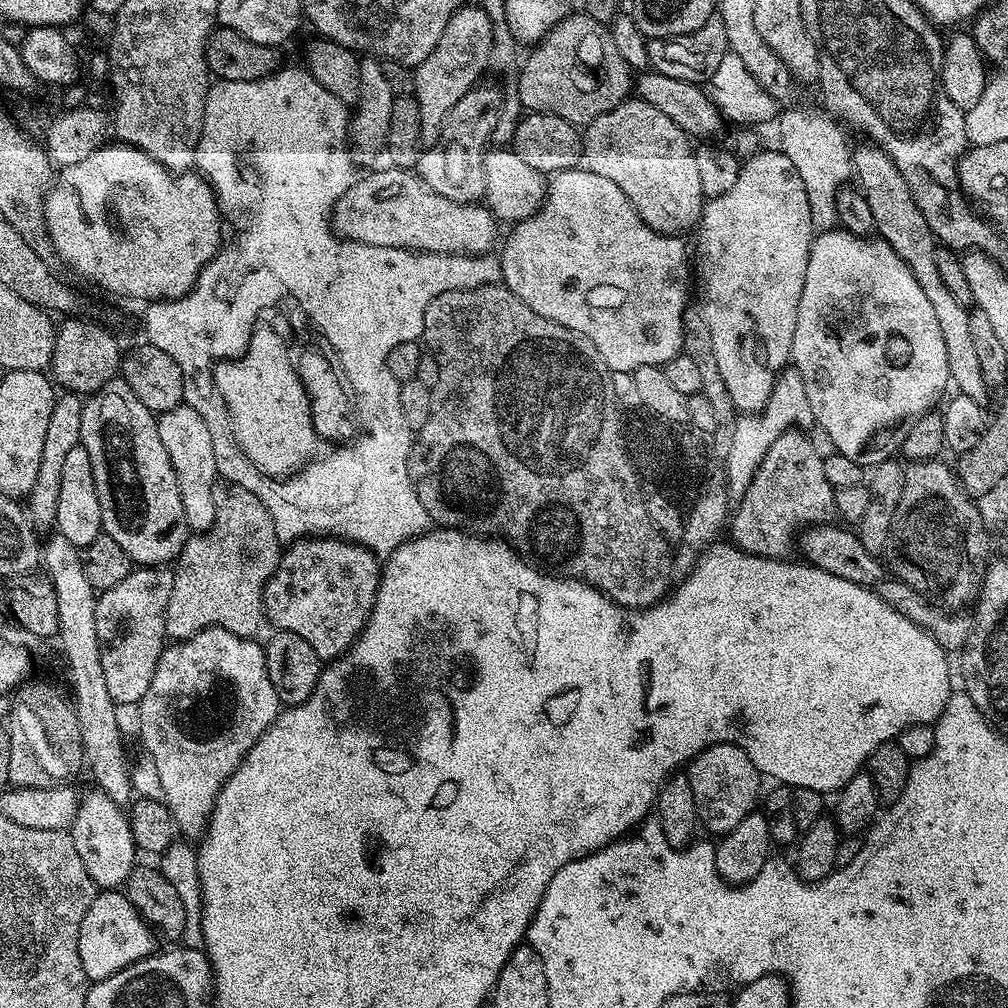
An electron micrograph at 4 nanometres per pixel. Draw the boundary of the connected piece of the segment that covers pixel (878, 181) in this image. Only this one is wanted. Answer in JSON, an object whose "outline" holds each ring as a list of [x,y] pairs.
{"outline":[[[871,142],[863,143],[853,149],[853,171],[855,179],[860,180],[859,189],[870,207],[875,233],[910,266],[918,286],[929,299],[934,315],[937,316],[938,326],[941,327],[942,338],[945,339],[947,368],[953,387],[956,386],[955,389],[972,402],[981,406],[987,405],[990,389],[982,377],[977,353],[971,341],[968,327],[969,309],[954,298],[954,294],[950,293],[939,277],[938,266],[935,265],[938,242],[930,230],[929,223],[914,202],[905,179],[887,152]]]}

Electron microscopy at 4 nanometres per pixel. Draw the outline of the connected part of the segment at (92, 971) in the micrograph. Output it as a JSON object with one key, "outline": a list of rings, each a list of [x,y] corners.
{"outline":[[[101,891],[94,901],[94,912],[95,915],[100,915],[102,923],[113,924],[117,932],[81,930],[78,934],[78,958],[82,958],[82,970],[86,970],[89,981],[95,982],[110,978],[118,974],[118,970],[144,960],[157,951],[157,937],[150,931],[149,925],[141,919],[140,913],[132,907],[123,891]]]}

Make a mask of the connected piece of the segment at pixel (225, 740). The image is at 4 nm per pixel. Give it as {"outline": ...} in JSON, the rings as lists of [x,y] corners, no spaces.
{"outline":[[[203,628],[189,640],[169,643],[158,658],[154,678],[150,678],[150,690],[140,699],[140,740],[152,755],[156,780],[164,791],[164,805],[170,810],[177,831],[186,834],[185,837],[198,838],[204,834],[209,814],[216,805],[216,795],[282,711],[266,670],[265,645],[256,642],[225,628]]]}

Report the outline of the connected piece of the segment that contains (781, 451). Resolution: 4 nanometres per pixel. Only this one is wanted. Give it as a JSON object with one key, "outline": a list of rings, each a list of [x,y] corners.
{"outline":[[[800,430],[784,432],[776,438],[762,458],[747,490],[739,497],[737,506],[730,516],[731,543],[752,556],[762,556],[765,560],[782,560],[791,557],[798,534],[804,529],[818,524],[827,524],[837,515],[836,489],[826,482],[824,456],[812,445],[812,440]]]}

